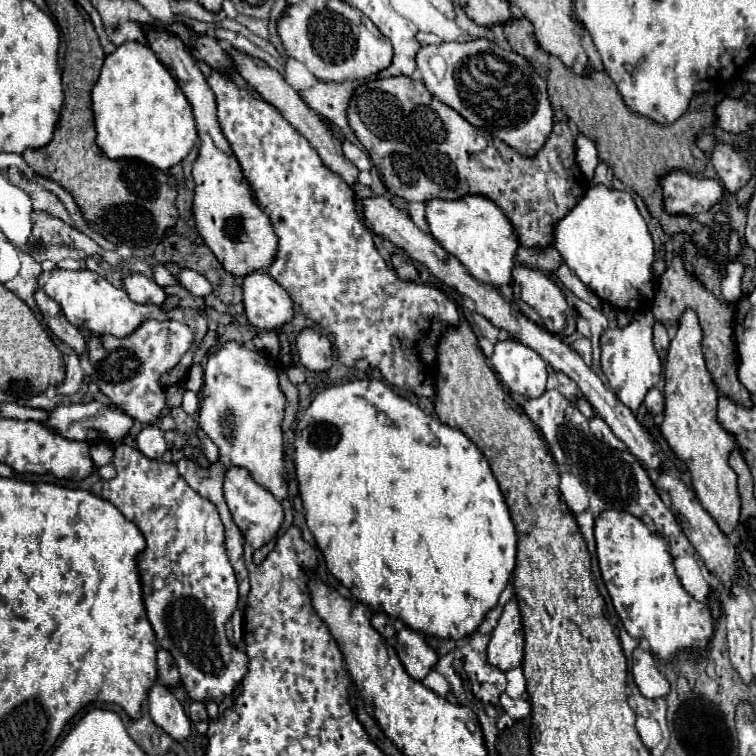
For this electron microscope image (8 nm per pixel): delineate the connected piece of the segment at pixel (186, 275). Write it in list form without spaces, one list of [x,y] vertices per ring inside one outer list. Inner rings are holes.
[[[178,269],[176,273],[174,273],[174,277],[176,277],[176,281],[184,287],[184,289],[188,289],[192,295],[196,295],[196,297],[206,297],[206,295],[210,295],[212,293],[212,287],[210,287],[210,283],[206,281],[206,277],[202,277],[200,273],[196,273],[196,271],[192,271],[192,269]]]

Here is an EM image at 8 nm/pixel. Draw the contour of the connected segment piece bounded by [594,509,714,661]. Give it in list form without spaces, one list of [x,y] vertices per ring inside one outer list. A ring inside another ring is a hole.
[[[606,509],[596,517],[594,537],[602,579],[630,635],[648,639],[652,653],[664,661],[680,649],[708,645],[714,633],[710,611],[682,587],[664,535],[650,533],[648,525],[628,511]]]

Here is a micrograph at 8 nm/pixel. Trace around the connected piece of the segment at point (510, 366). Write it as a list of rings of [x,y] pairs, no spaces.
[[[506,339],[506,341],[496,341],[494,345],[494,355],[492,355],[492,367],[500,375],[502,383],[510,391],[518,391],[524,397],[540,397],[546,391],[546,361],[530,347],[522,345],[516,339]]]

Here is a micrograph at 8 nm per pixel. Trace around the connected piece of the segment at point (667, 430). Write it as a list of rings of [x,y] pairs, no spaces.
[[[686,309],[682,317],[678,319],[678,331],[674,339],[670,341],[666,367],[664,367],[664,421],[660,425],[662,435],[666,437],[672,451],[688,465],[691,474],[691,486],[702,507],[714,517],[714,521],[720,525],[724,533],[734,531],[740,517],[740,495],[736,489],[736,473],[728,465],[730,451],[736,449],[736,439],[724,431],[716,421],[716,407],[718,407],[718,393],[714,387],[714,381],[706,369],[704,357],[702,357],[702,329],[698,325],[698,317],[692,309]]]

